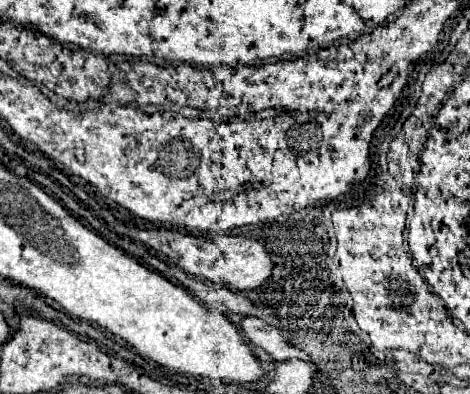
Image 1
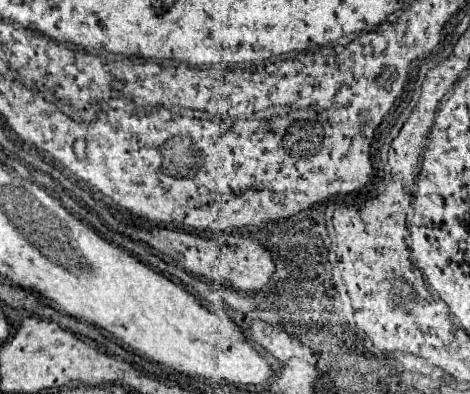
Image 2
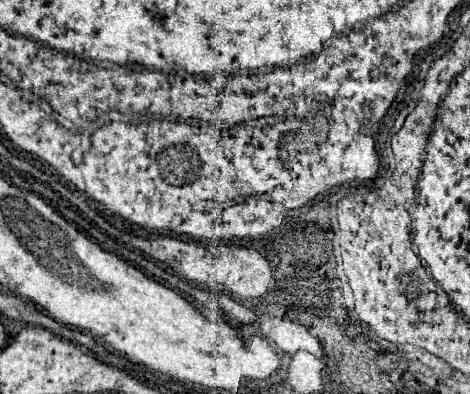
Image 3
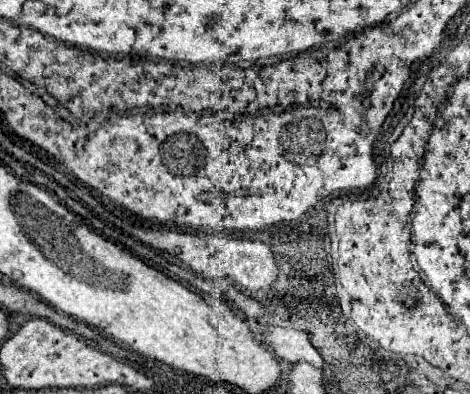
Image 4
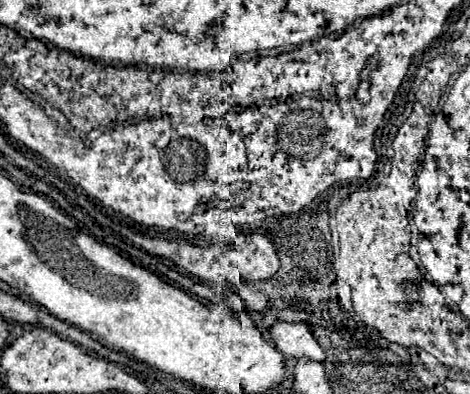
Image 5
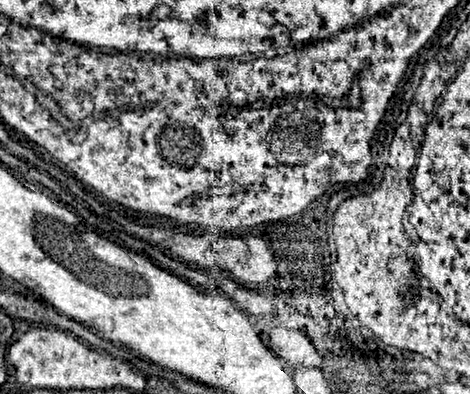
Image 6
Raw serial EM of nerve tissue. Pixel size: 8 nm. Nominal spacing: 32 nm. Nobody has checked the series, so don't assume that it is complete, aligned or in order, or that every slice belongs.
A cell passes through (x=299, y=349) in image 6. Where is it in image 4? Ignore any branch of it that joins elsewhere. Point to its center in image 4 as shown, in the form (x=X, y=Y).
(x=292, y=346)

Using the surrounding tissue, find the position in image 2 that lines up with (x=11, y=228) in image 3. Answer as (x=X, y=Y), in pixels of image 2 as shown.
(x=14, y=219)

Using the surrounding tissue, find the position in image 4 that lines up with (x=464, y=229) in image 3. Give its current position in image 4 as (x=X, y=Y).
(x=461, y=238)

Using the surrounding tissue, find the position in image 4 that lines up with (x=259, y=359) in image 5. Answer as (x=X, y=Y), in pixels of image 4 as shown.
(x=259, y=367)

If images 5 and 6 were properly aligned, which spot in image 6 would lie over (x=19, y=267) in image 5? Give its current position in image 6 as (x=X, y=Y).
(x=25, y=264)

